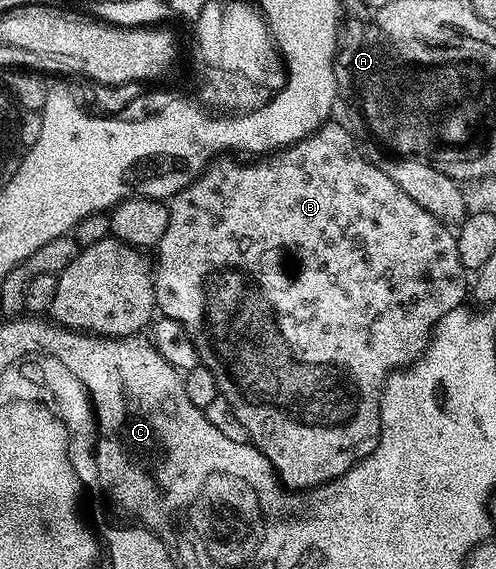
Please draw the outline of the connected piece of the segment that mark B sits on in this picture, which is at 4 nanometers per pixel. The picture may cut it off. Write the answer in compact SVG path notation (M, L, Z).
M325 123L298 143L259 159L213 160L199 177L167 202L170 224L154 257L157 310L177 320L185 329L185 335L197 351L199 364L205 365L216 377L217 394L234 407L234 415L242 419L251 444L264 452L280 484L288 491L324 485L350 471L350 467L376 450L380 438L380 396L384 394L388 376L397 369L408 368L420 358L432 340L436 324L450 311L461 308L470 293L469 278L462 259L458 259L455 232L430 215L430 211L418 207L390 175L368 161L345 124L332 124Z

